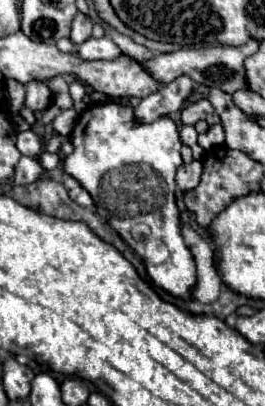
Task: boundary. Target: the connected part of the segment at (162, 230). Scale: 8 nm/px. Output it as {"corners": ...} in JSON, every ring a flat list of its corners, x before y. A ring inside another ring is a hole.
{"corners":[[113,102,93,104,91,108,87,106,87,110,81,112,81,118,79,118,77,126,73,128,69,140,71,140,75,150,69,156,65,156,65,160,63,160,65,172,71,174,91,194,93,202,101,208,101,218,105,218,105,222,139,256,143,256,143,252,145,252,145,242,143,240,133,240,133,236,131,236,131,228,139,222,143,222,151,228,151,238,159,238,167,244,169,258,163,264,147,266,147,272,153,278,153,282,157,286,161,286,163,290,167,290,169,294,173,294,177,298,189,298,191,296,191,286,197,282,197,272,195,272,193,254,191,254,191,250,187,248,187,244,181,236,181,218,179,218,179,210,177,210,177,202,175,202,175,190,177,190,175,172,183,164,181,154,179,154,183,144,179,140,179,130,177,130,175,122,169,116,163,116,149,126,137,126,135,128,131,106,113,104]]}

